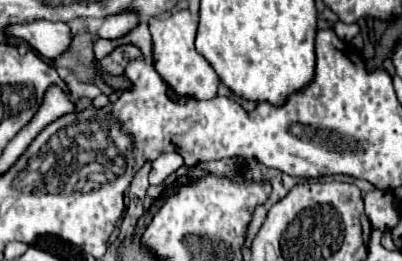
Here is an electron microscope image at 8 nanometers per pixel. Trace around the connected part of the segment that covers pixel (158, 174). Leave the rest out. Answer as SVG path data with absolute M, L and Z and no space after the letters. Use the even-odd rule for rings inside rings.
M161 153L155 161L153 161L153 169L149 175L149 183L151 185L159 185L163 183L173 171L177 171L183 165L183 159L179 153Z

